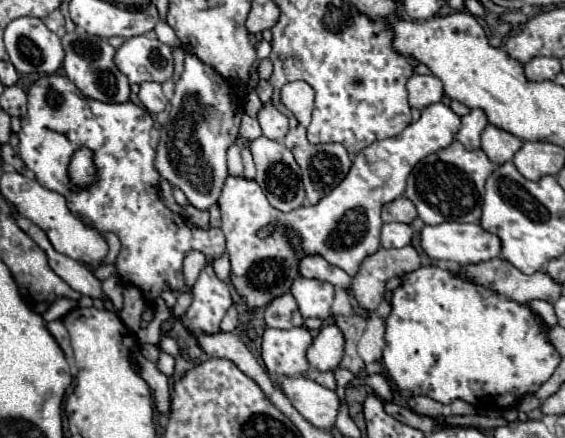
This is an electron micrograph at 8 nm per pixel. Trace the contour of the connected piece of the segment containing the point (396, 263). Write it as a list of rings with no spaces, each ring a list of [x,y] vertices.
[[[412,245],[402,249],[378,249],[374,255],[366,257],[352,279],[352,293],[358,305],[368,313],[376,313],[386,295],[386,281],[396,275],[412,273],[418,267],[420,255]]]

